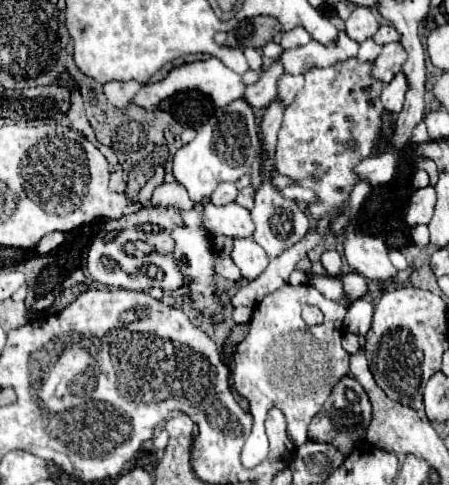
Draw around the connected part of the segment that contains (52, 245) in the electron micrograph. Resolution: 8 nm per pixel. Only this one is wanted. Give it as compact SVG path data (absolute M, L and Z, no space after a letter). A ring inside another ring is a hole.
M49 233L49 235L45 235L41 241L39 241L39 245L37 245L37 251L41 253L41 255L45 255L45 253L49 253L49 251L53 251L53 249L57 249L61 243L63 243L63 233Z

